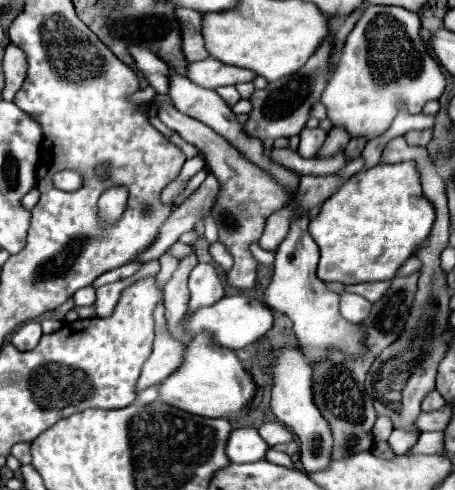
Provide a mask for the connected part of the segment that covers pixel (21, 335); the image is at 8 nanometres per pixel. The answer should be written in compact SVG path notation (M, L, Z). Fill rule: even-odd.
M30 320L26 324L22 324L14 334L12 334L12 344L18 350L32 350L42 336L42 328L38 320Z

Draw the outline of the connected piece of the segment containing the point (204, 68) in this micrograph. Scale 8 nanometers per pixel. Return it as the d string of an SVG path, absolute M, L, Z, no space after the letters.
M206 58L200 62L188 64L186 76L204 88L216 88L216 86L228 86L228 84L240 84L240 82L250 82L256 74L252 70L236 68L236 66L226 66L218 62L216 58Z

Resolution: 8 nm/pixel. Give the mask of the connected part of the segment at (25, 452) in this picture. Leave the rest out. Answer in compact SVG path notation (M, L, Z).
M28 442L16 444L10 454L12 454L14 458L18 458L20 464L30 464L30 460L32 460L32 458L30 458L30 444L28 444Z

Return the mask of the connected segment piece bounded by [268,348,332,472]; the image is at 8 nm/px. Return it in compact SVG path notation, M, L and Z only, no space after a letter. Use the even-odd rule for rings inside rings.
M282 348L274 366L268 368L268 372L274 376L272 402L270 402L272 412L294 436L298 436L300 460L304 472L326 470L332 462L332 432L312 400L312 370L308 362L296 348Z

